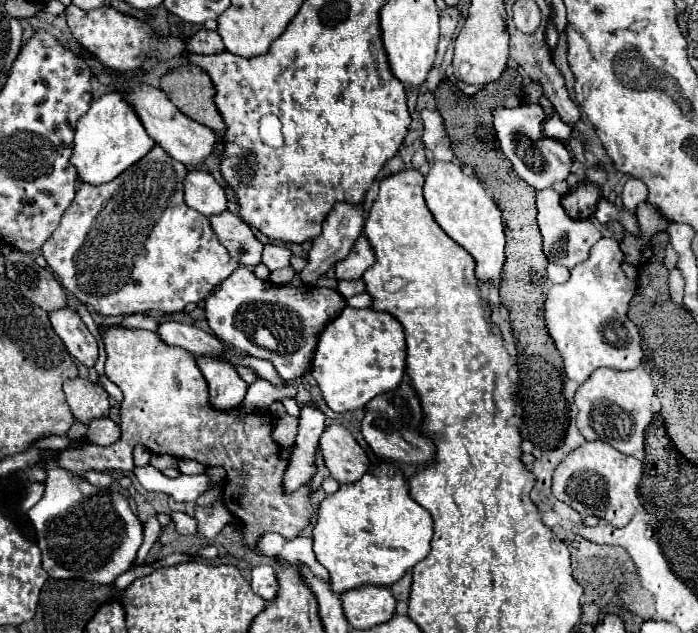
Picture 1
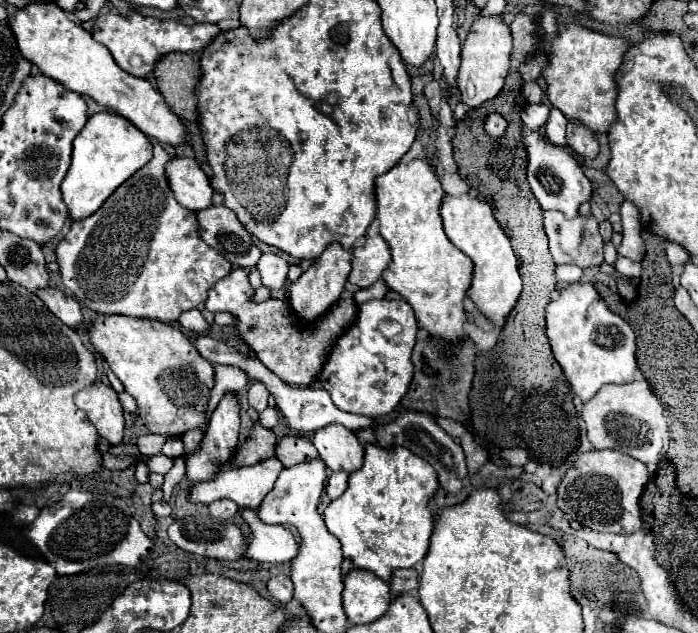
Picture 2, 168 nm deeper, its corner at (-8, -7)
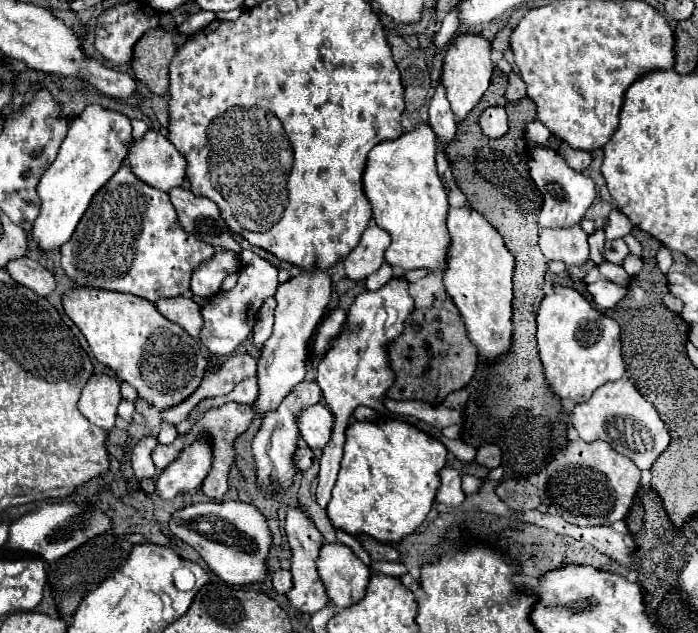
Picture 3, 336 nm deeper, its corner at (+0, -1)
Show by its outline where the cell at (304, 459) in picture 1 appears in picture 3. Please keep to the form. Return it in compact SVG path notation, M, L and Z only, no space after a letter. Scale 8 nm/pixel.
M296 504L296 506L288 506L286 510L286 538L290 544L290 572L292 572L292 588L286 592L286 598L290 600L290 604L294 608L298 608L304 614L316 614L318 610L322 610L330 598L324 590L324 582L316 570L316 558L320 556L320 546L324 544L324 536L322 532L314 526L314 522L310 520L308 512L304 510L304 506Z

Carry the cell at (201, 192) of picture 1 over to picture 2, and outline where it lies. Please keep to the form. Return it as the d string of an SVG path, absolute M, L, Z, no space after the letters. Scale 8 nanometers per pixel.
M174 156L166 166L168 184L174 192L174 198L180 200L184 208L194 212L208 208L212 202L212 188L206 172L198 166L194 158Z

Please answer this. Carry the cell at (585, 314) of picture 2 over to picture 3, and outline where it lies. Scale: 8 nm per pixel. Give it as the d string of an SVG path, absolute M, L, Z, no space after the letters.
M556 286L552 294L542 298L536 322L544 374L558 398L570 398L576 404L586 402L598 386L626 374L626 364L620 352L618 322L596 310L578 290Z

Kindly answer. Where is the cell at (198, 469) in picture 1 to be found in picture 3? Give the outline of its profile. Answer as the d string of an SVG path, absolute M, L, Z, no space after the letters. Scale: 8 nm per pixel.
M248 377L236 385L236 390L228 396L228 400L236 400L238 403L252 404L256 402L258 394L258 382L256 377Z

